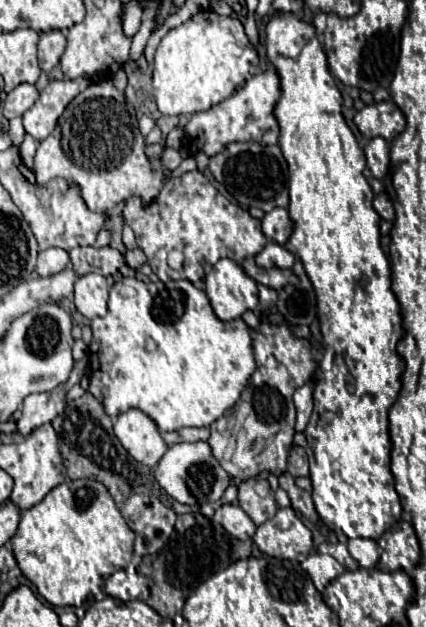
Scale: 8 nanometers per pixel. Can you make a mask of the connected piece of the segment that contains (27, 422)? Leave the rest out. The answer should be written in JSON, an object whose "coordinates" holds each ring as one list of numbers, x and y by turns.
{"coordinates":[[85,359,77,361,65,385,59,385,49,393,33,393,23,401,23,411,21,411,21,417,17,419,19,435,29,435,35,427,41,427,43,423,51,423,65,409,65,391,75,383,79,383,79,379,83,377,85,365,87,365]]}

